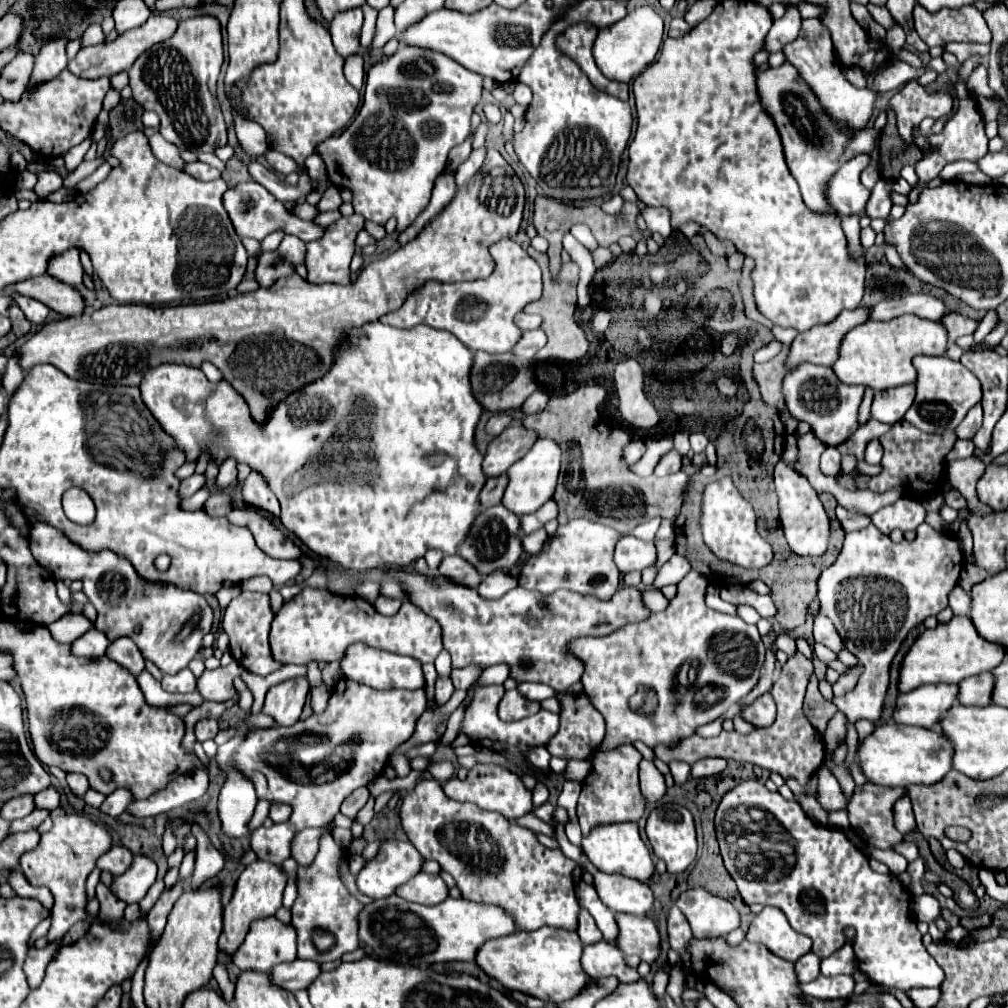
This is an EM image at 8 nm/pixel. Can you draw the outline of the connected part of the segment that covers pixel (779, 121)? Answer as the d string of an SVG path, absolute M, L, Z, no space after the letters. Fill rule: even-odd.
M784 63L776 69L766 69L756 73L756 89L762 103L762 109L770 113L786 155L788 169L792 177L798 181L804 203L814 211L826 211L830 209L824 201L824 185L834 175L834 171L856 157L858 153L870 155L870 159L877 163L879 161L879 137L876 129L864 129L854 139L846 139L846 135L840 135L834 131L834 123L830 117L826 117L812 95L812 91L802 83L796 69L790 63Z

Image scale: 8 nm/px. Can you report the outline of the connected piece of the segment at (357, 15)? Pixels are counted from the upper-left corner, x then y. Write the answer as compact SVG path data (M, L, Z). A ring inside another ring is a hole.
M350 9L346 13L336 13L328 25L336 51L346 57L350 53L360 53L362 47L358 45L358 35L362 27L362 9Z

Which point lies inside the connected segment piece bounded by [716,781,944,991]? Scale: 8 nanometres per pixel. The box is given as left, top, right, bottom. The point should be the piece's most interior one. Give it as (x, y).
(778, 856)

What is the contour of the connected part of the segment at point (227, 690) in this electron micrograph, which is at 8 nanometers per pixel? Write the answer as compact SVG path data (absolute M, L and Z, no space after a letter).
M232 661L228 667L218 667L214 671L204 671L202 677L198 679L198 693L206 701L214 703L226 703L230 697L234 697L236 689L232 685L232 679L242 673L242 667Z

